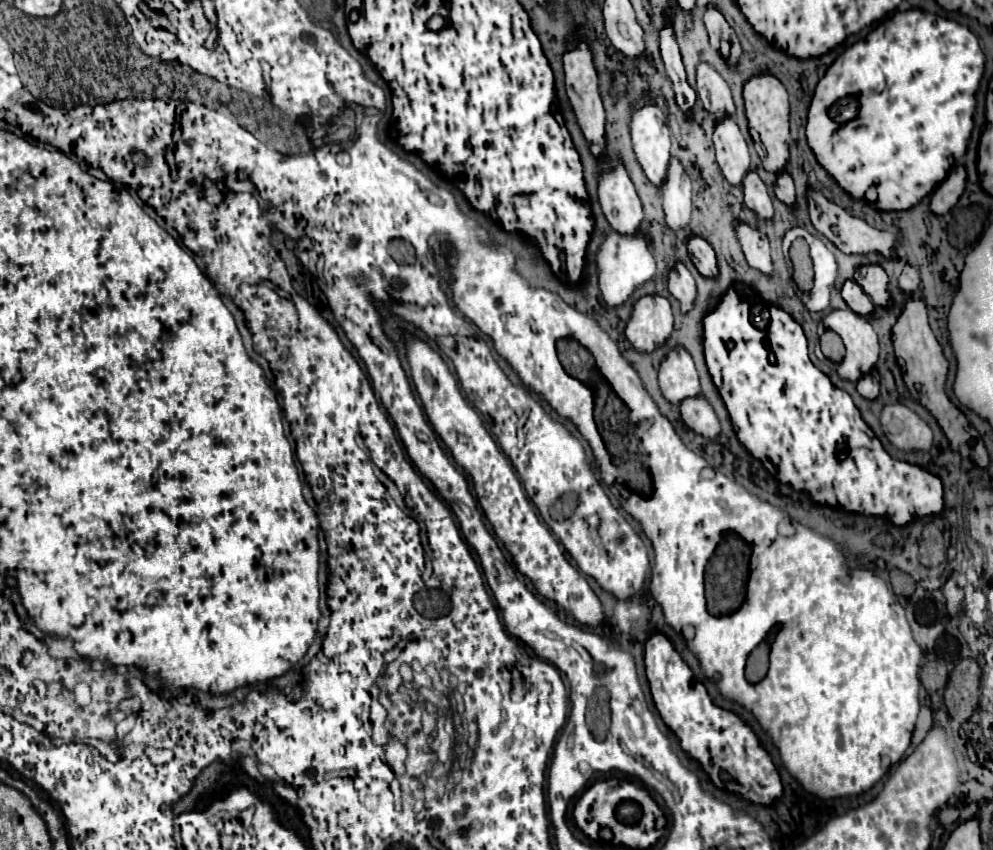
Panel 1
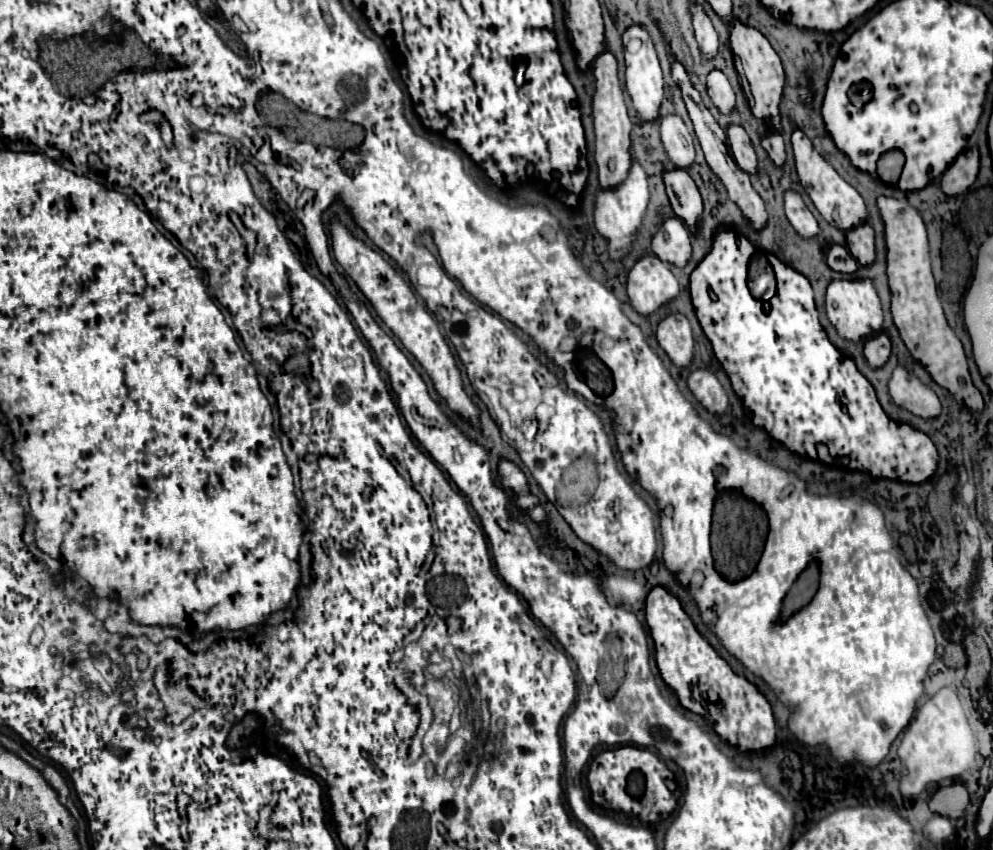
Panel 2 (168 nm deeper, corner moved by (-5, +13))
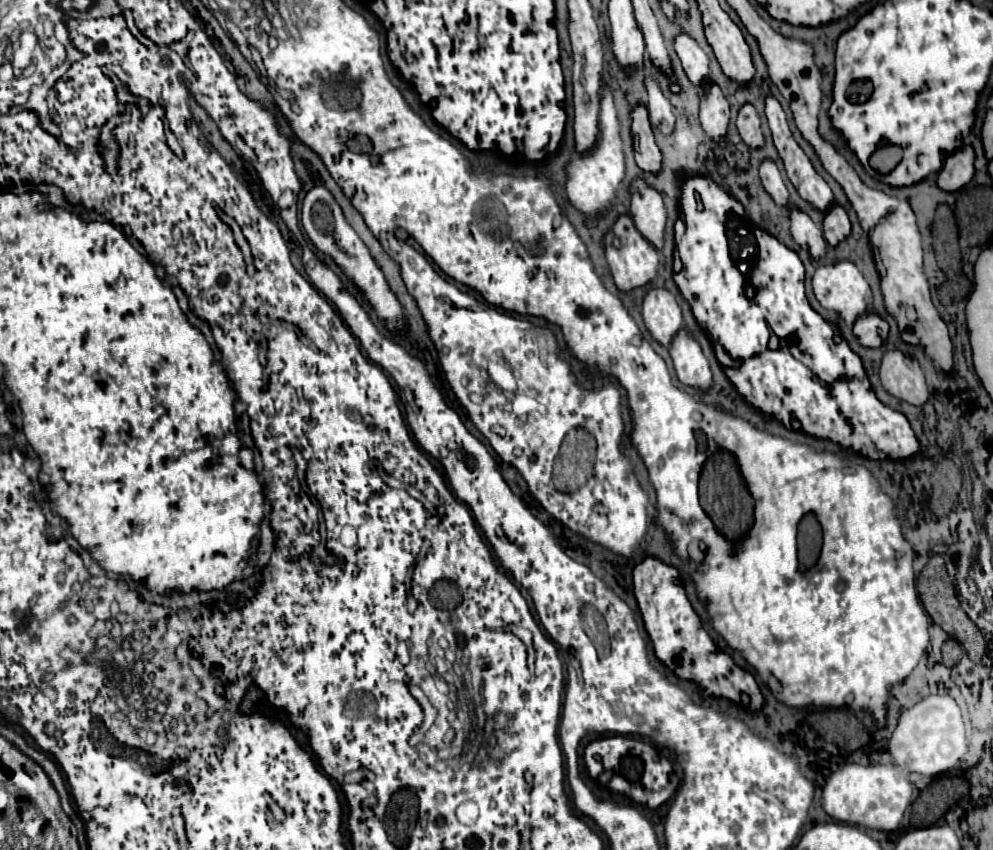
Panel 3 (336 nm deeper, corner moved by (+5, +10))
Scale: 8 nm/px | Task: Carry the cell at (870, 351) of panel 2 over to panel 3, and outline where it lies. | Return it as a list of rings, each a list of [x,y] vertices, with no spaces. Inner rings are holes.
[[[865,313],[857,317],[853,333],[865,347],[879,347],[885,343],[889,333],[889,323],[881,319],[877,313]]]

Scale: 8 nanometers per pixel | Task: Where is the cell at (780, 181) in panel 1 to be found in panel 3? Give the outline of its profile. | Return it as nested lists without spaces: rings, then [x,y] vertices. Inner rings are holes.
[[[745,103],[739,109],[737,115],[737,131],[741,135],[741,139],[749,145],[749,147],[761,147],[763,145],[763,133],[759,127],[759,115],[755,111],[753,105]]]

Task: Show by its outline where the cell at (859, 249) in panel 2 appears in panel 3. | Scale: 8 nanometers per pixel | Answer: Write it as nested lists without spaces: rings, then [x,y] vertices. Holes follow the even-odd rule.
[[[833,203],[823,219],[823,237],[829,245],[837,245],[851,233],[851,223],[843,207]]]

